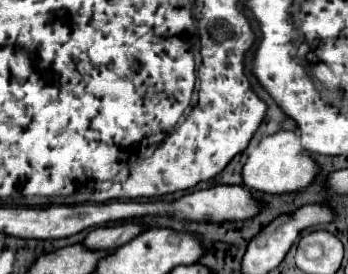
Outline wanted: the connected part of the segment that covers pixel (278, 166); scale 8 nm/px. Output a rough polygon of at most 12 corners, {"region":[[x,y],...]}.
{"region":[[297,133],[265,137],[247,157],[247,189],[281,195],[311,185],[319,165]]}

